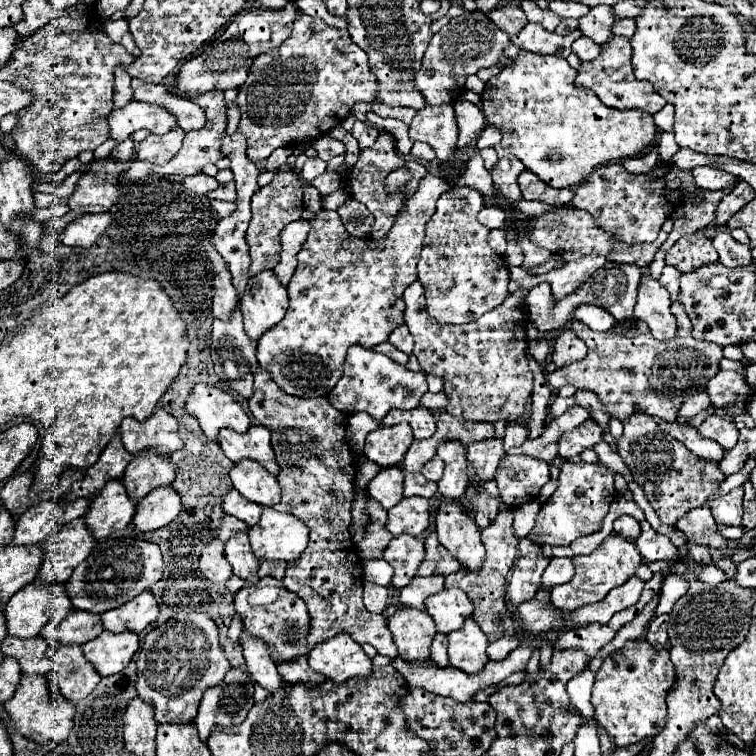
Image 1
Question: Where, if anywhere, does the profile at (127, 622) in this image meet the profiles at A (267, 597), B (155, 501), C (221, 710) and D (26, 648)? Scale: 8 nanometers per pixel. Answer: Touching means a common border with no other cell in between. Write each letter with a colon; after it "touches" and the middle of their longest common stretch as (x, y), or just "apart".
A: apart
B: apart
C: apart
D: apart

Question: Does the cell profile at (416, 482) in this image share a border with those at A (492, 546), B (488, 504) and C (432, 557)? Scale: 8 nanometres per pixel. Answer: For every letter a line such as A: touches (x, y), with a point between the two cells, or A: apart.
A: apart
B: apart
C: apart

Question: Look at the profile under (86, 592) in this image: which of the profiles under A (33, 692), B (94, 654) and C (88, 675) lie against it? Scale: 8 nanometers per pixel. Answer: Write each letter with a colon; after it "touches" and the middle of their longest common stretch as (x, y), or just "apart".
A: apart
B: apart
C: apart

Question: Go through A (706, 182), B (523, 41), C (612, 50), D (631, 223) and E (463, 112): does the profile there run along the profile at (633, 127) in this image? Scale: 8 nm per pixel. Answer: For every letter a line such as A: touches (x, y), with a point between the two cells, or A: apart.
A: apart
B: touches (543, 54)
C: touches (603, 102)
D: touches (594, 170)
E: touches (483, 113)

